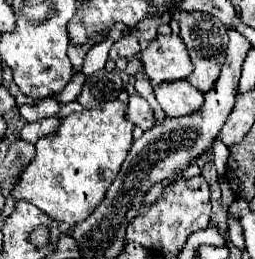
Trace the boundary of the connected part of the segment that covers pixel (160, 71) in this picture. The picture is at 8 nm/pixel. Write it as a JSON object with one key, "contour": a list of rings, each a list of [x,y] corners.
{"contour":[[[158,35],[140,51],[144,73],[152,85],[186,79],[192,73],[192,61],[178,35]]]}

